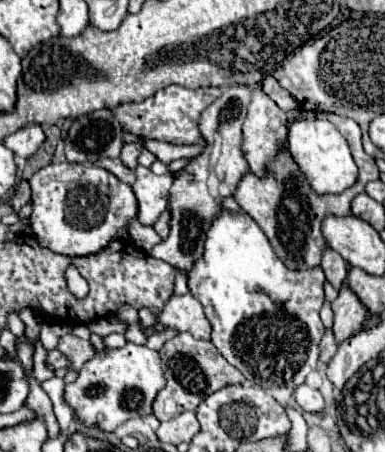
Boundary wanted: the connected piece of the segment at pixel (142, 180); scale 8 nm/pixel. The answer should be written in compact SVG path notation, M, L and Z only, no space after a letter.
M136 166L136 182L132 184L132 190L138 200L138 220L144 226L152 226L156 218L166 210L166 194L172 186L172 176L168 174L154 174L150 168Z

